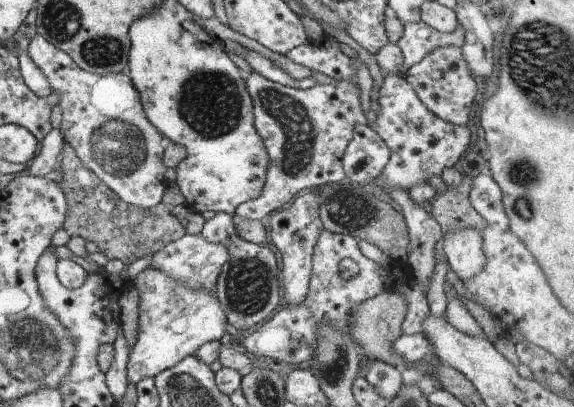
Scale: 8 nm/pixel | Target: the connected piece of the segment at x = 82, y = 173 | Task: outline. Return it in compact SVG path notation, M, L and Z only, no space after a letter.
M68 143L63 146L61 154L59 163L64 180L60 183L60 188L64 190L70 207L63 228L70 235L67 247L72 250L76 258L90 259L86 243L91 241L97 244L98 252L104 253L108 260L119 259L125 266L129 266L140 257L153 255L186 234L180 219L172 215L171 207L162 202L149 209L120 202L120 206L115 204L112 212L104 212L98 206L98 202L103 198L109 199L105 192L112 192L112 189L108 188L92 171L85 168Z

